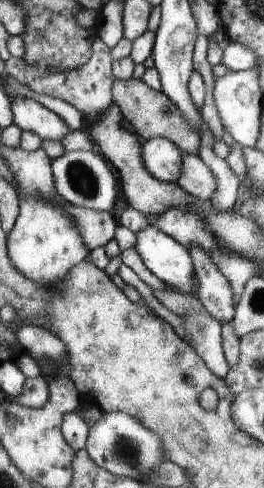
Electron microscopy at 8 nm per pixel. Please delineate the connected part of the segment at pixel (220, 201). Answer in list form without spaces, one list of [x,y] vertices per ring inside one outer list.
[[[204,146],[200,159],[210,168],[216,188],[209,198],[216,211],[228,211],[235,205],[239,184],[242,182],[224,159],[219,159],[213,148]]]

